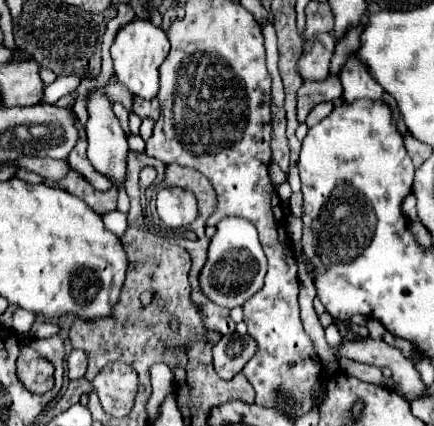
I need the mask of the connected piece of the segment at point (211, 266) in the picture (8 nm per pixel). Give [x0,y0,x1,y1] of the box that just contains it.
[200,218,266,308]

